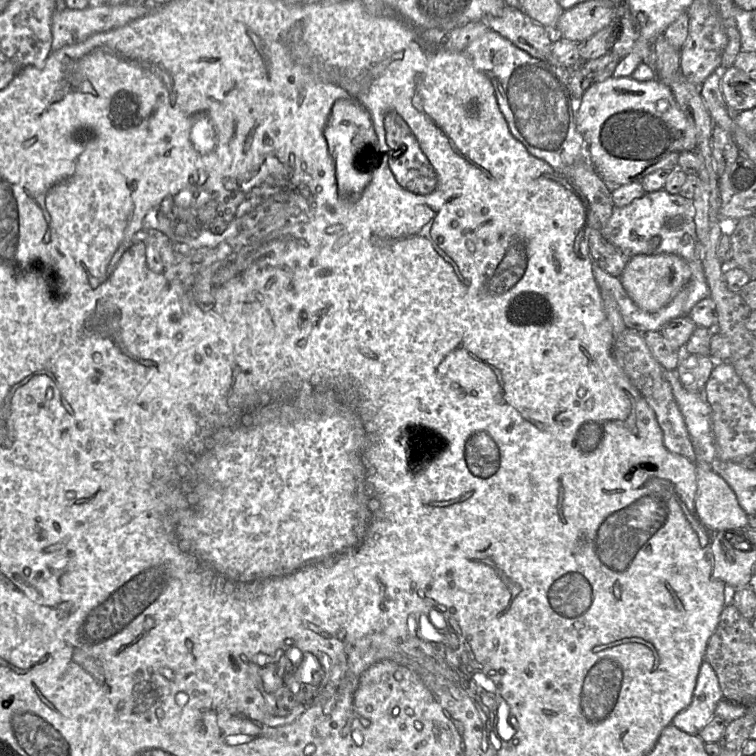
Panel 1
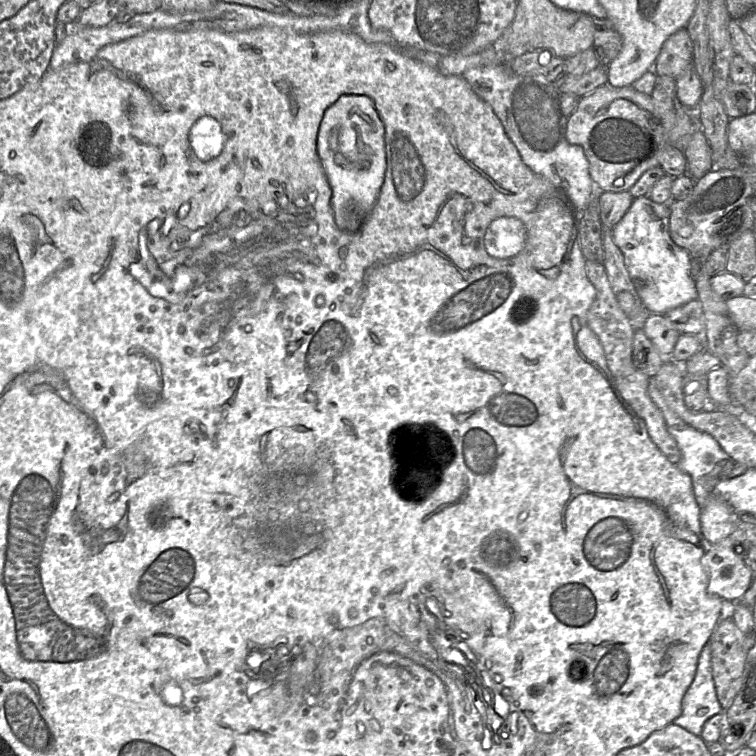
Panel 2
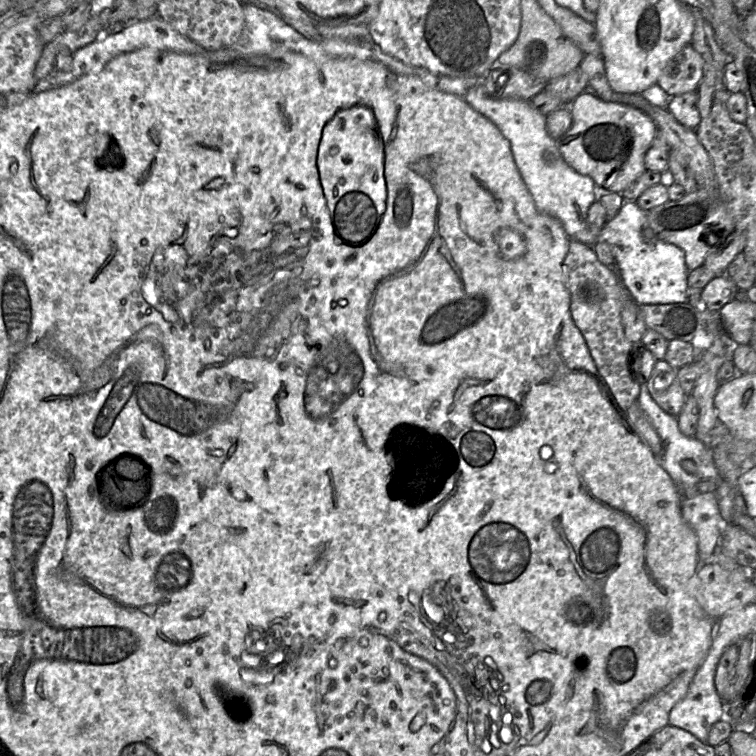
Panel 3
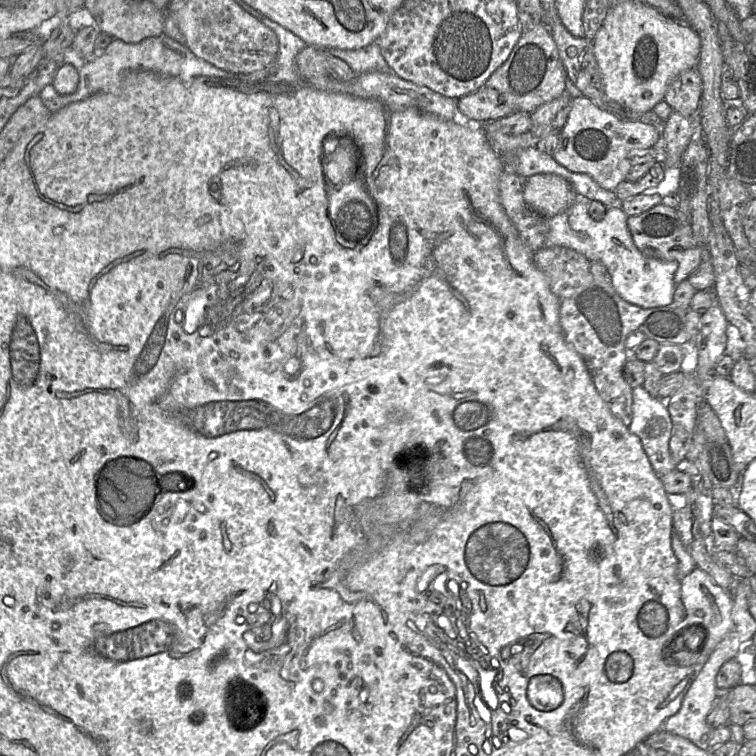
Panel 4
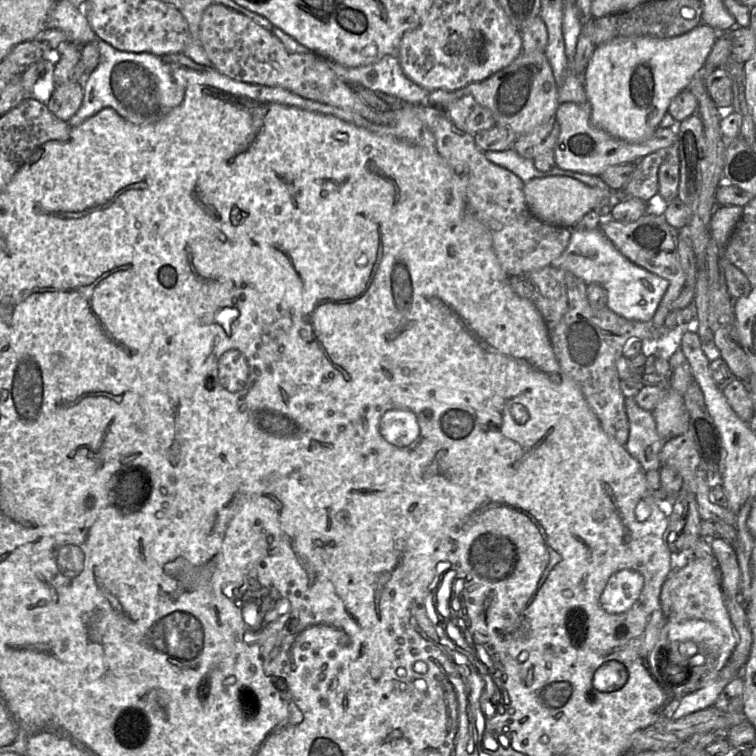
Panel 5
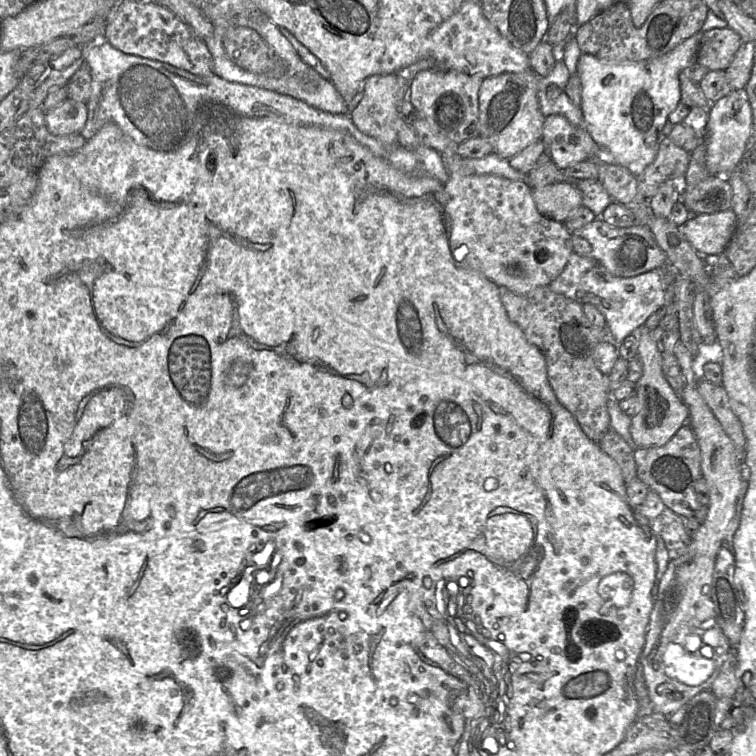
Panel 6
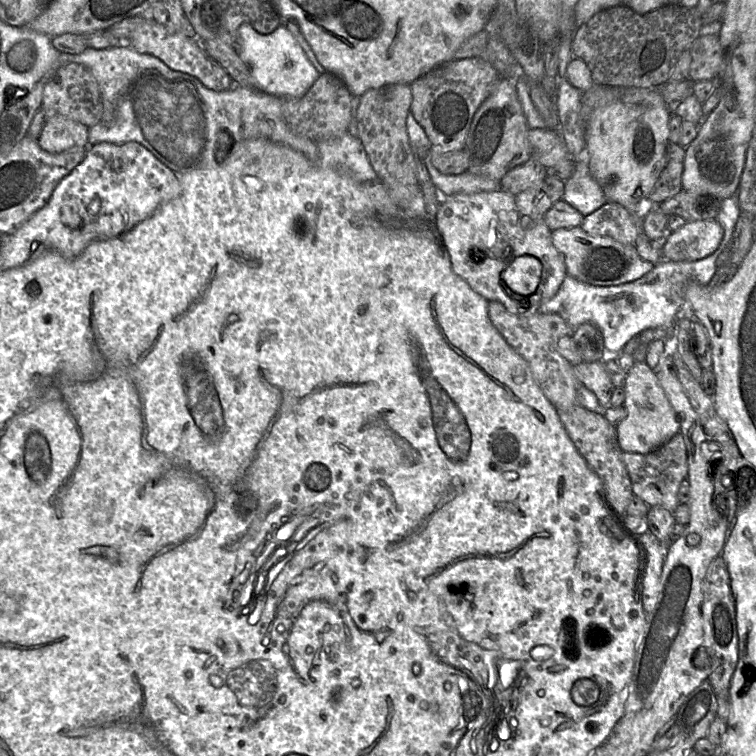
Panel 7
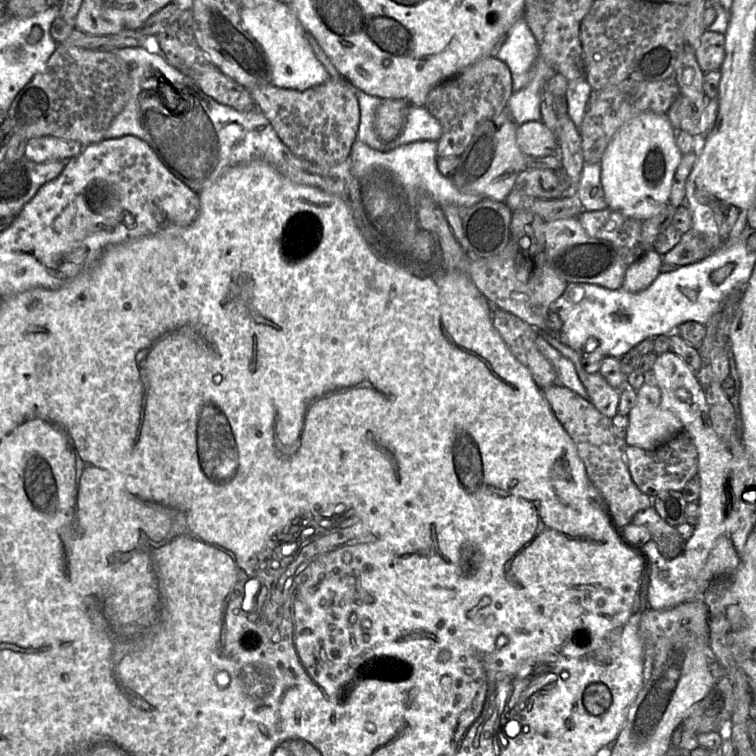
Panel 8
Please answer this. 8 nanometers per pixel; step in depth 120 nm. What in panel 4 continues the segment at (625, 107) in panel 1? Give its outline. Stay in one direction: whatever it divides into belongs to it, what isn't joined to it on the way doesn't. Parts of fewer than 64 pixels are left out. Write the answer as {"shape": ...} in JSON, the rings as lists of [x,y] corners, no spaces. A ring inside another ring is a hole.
{"shape":[[[580,96],[571,101],[566,124],[552,156],[566,169],[587,174],[602,188],[616,191],[618,185],[626,181],[632,160],[651,151],[660,138],[652,124],[620,118],[601,109],[591,99]]]}

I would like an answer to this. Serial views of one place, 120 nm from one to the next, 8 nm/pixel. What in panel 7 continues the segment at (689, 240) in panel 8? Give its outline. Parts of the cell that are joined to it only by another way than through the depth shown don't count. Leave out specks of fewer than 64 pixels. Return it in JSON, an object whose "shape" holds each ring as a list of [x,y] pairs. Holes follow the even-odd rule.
{"shape":[[[717,219],[684,223],[668,238],[663,248],[665,258],[674,261],[695,261],[718,251],[724,229]]]}

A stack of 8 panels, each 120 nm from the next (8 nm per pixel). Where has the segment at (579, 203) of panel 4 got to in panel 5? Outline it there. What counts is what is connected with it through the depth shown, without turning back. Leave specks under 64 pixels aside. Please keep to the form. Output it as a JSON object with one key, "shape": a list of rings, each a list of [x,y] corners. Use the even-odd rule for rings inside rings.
{"shape":[[[570,228],[570,240],[552,266],[567,270],[587,285],[598,283],[607,291],[606,306],[616,314],[634,321],[651,321],[668,288],[668,280],[632,263],[598,228],[581,232]]]}

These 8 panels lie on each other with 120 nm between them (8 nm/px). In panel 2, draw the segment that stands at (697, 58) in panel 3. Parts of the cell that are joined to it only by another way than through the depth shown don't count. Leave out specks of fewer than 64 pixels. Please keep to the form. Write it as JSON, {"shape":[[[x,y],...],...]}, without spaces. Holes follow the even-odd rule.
{"shape":[[[687,28],[671,34],[663,43],[654,64],[656,76],[669,76],[677,79],[693,63],[693,43]]]}

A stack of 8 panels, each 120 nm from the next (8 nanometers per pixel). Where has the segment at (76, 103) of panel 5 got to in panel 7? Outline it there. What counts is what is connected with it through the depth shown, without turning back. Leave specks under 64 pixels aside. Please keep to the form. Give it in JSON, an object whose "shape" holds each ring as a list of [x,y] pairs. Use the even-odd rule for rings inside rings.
{"shape":[[[62,115],[50,116],[37,137],[39,146],[51,153],[73,147],[87,147],[88,126]]]}

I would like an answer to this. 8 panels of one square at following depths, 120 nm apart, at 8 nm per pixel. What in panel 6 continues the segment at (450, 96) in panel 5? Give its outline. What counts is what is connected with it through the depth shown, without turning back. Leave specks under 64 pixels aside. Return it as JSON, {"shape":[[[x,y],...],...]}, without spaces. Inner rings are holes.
{"shape":[[[532,70],[507,72],[483,80],[479,89],[479,137],[493,145],[493,153],[511,159],[527,146],[540,140],[546,117],[538,101],[540,77]]]}

